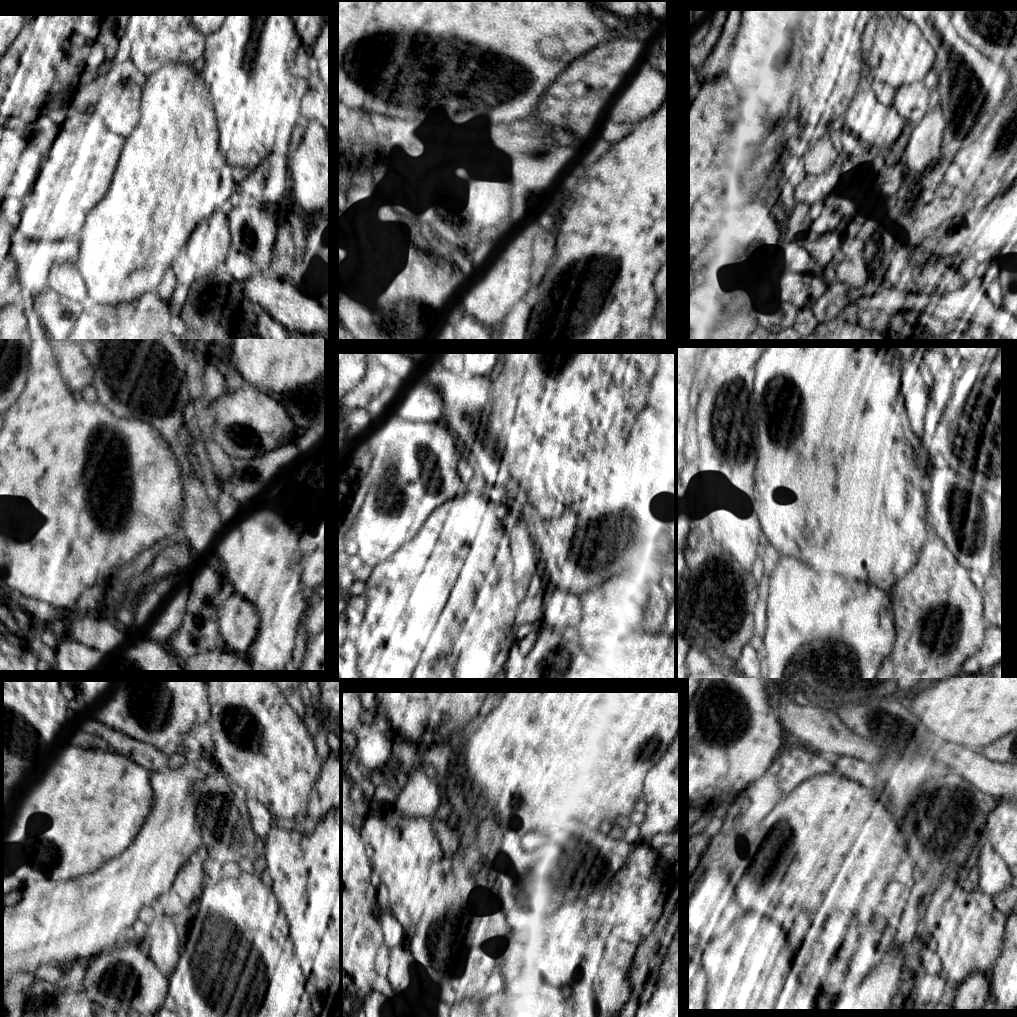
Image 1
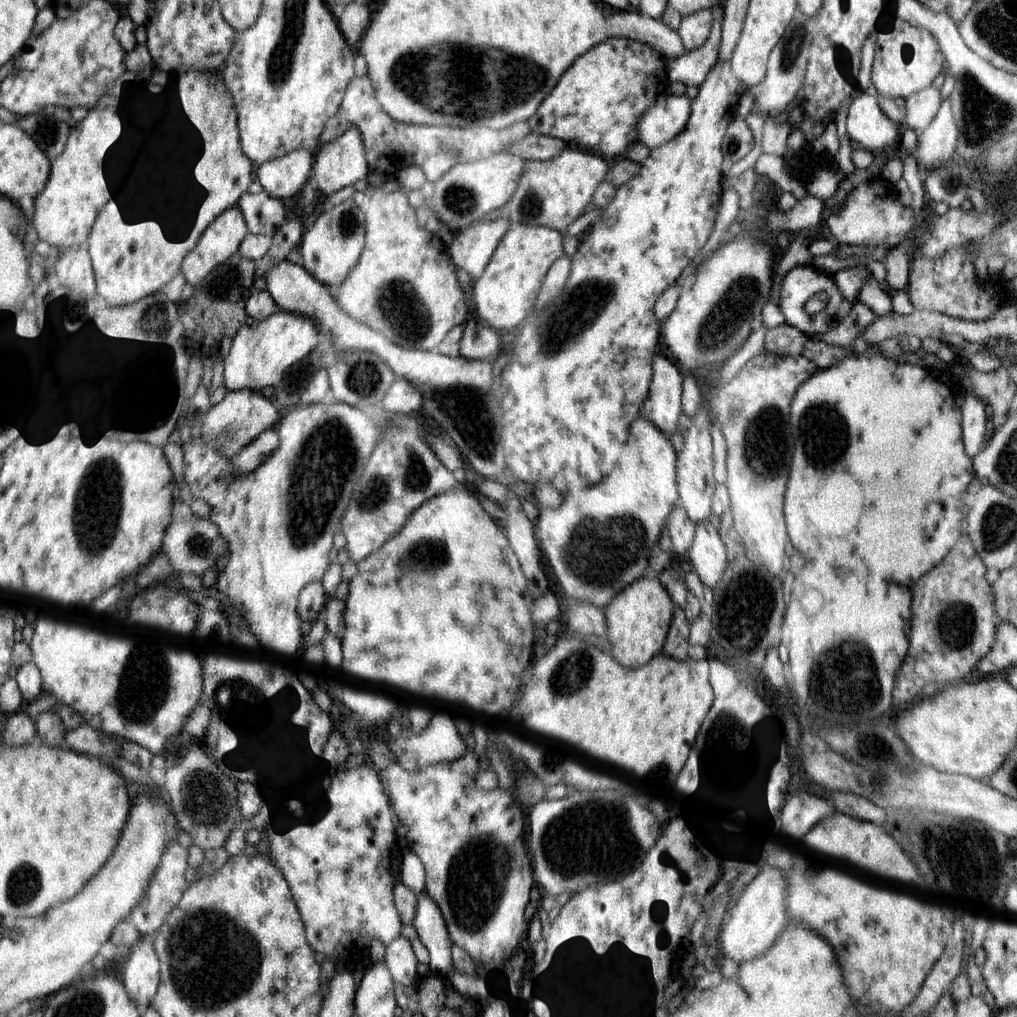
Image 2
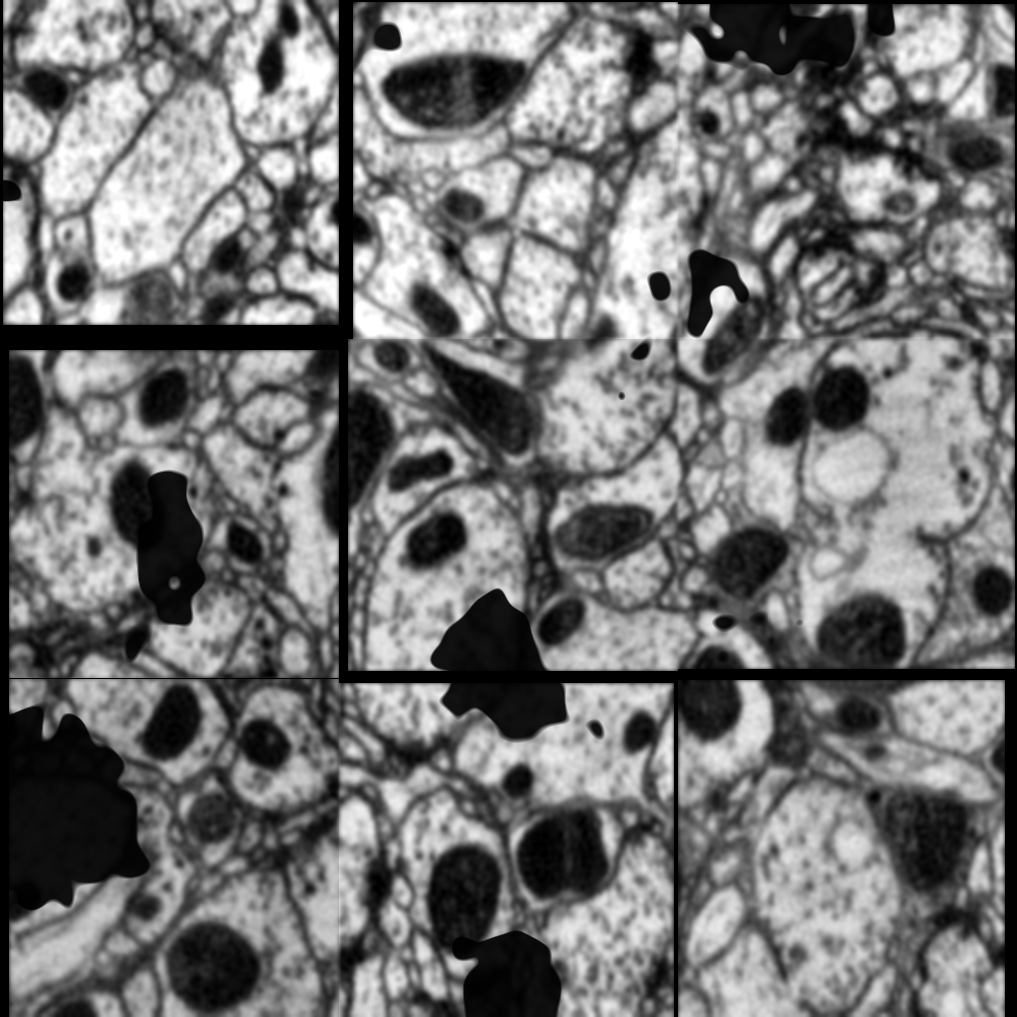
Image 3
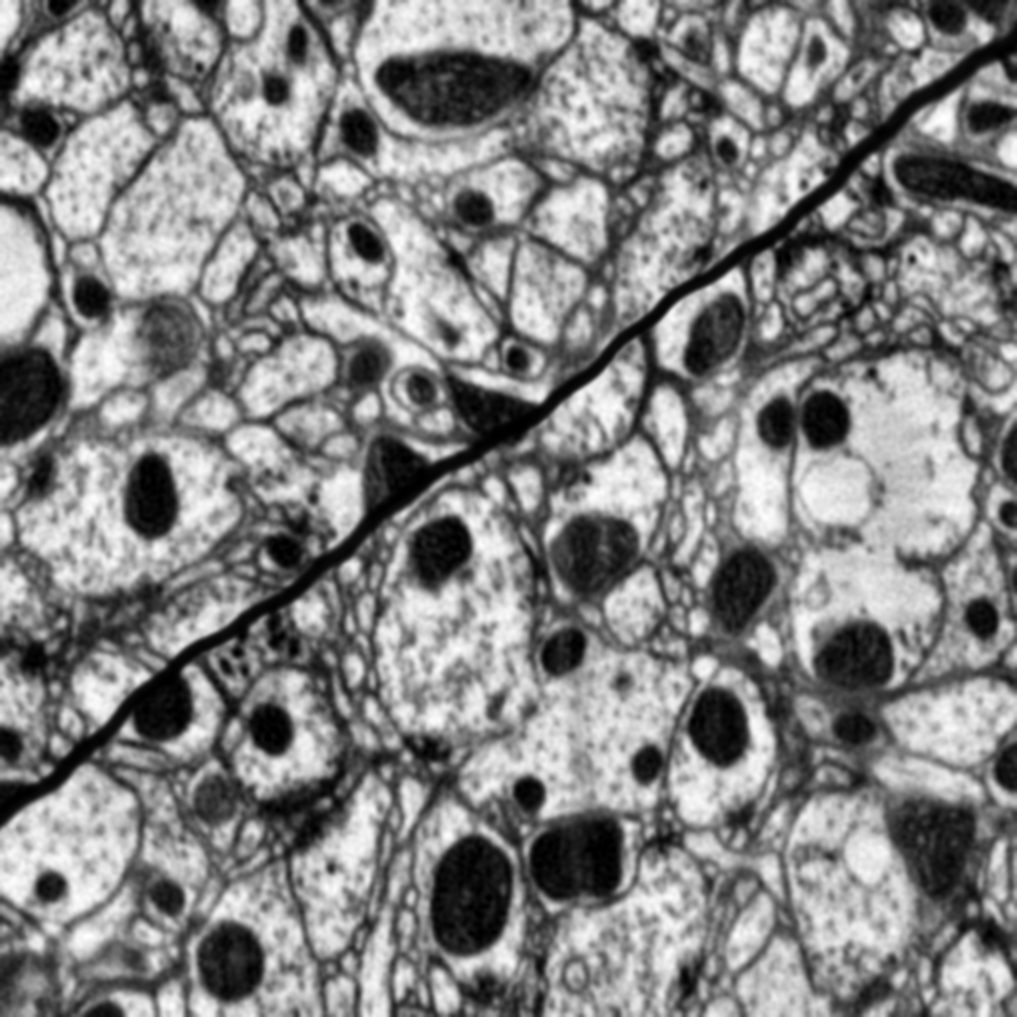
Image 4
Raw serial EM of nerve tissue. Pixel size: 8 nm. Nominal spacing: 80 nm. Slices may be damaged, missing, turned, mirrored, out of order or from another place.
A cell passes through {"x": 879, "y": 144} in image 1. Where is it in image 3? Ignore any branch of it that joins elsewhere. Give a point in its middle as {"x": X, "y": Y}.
{"x": 878, "y": 95}

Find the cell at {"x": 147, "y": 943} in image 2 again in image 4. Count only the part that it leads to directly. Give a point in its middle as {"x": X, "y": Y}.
{"x": 172, "y": 1001}

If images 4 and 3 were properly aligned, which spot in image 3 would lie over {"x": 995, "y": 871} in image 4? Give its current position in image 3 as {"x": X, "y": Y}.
{"x": 985, "y": 858}

